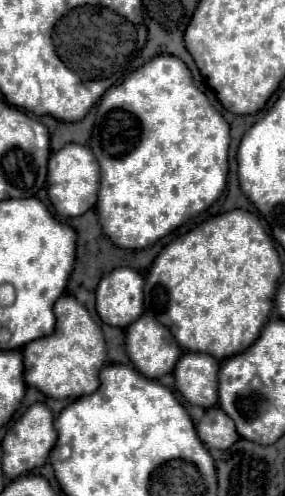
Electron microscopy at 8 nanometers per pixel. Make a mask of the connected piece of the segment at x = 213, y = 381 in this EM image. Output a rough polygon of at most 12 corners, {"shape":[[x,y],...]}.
{"shape":[[184,353],[176,389],[198,407],[218,403],[220,361]]}

